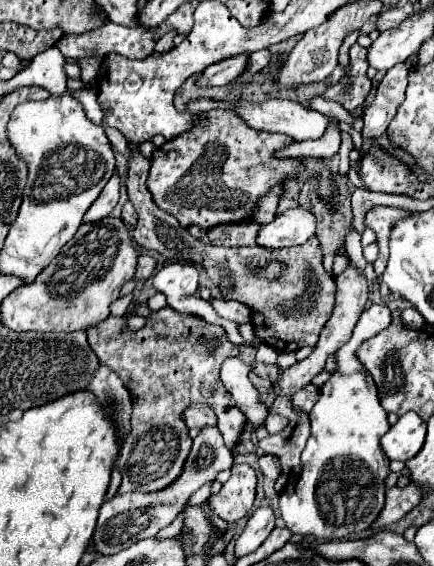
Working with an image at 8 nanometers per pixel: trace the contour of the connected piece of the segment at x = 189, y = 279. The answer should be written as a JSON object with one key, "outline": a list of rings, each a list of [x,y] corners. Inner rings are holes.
{"outline":[[[165,264],[157,274],[153,276],[153,288],[167,298],[167,306],[171,306],[177,312],[185,314],[195,314],[205,319],[207,322],[222,326],[229,341],[239,346],[253,346],[254,344],[246,341],[238,332],[235,322],[220,317],[213,307],[203,299],[196,299],[195,288],[197,288],[199,272],[195,266],[189,264]]]}

